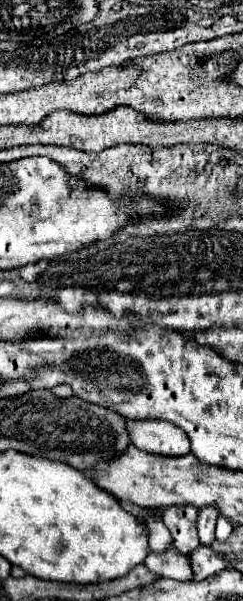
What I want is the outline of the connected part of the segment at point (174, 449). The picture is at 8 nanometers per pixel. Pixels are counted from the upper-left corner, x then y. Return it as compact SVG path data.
M127 419L127 431L131 431L131 443L147 453L157 455L187 455L189 439L183 429L161 419Z

